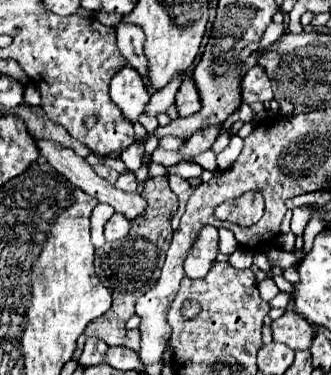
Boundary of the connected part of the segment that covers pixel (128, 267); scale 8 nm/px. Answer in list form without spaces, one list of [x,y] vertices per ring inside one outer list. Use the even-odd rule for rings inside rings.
[[[162,177],[148,179],[144,191],[142,191],[142,197],[146,199],[148,207],[146,207],[144,215],[140,215],[138,219],[132,221],[132,229],[130,229],[128,237],[114,241],[114,243],[106,243],[104,247],[96,249],[96,259],[94,259],[96,275],[110,289],[114,303],[108,313],[104,313],[96,321],[92,321],[92,325],[88,325],[84,335],[98,337],[98,339],[106,341],[108,345],[124,345],[124,335],[126,335],[124,325],[134,315],[136,299],[140,295],[144,295],[144,291],[152,289],[152,283],[158,281],[160,269],[164,265],[166,249],[172,241],[170,219],[178,209],[178,195],[170,189],[168,179],[162,179]]]

